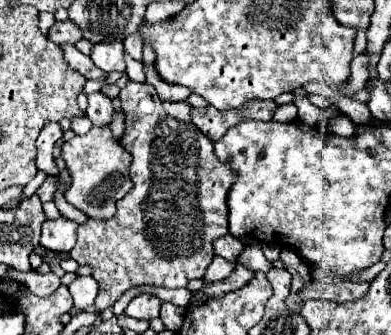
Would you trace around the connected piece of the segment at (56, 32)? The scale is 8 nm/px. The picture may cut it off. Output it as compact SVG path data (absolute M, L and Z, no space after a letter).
M65 20L65 22L55 22L55 26L49 30L49 38L55 44L65 44L65 42L67 44L77 44L83 38L83 32L75 22Z

